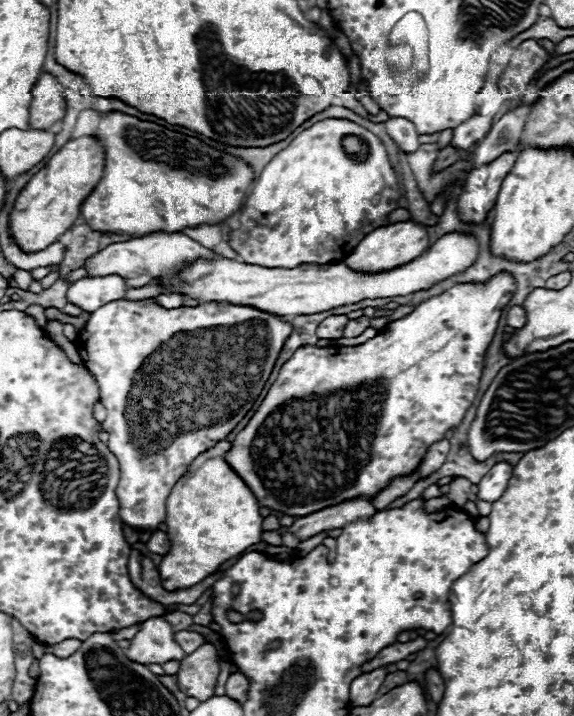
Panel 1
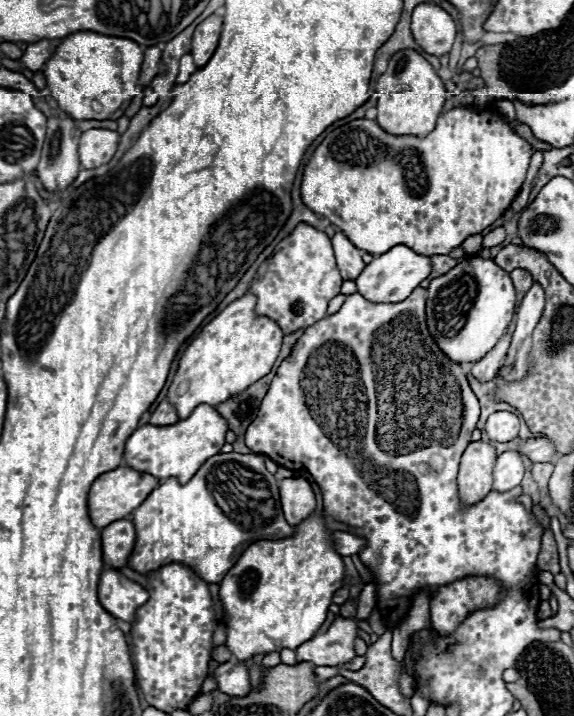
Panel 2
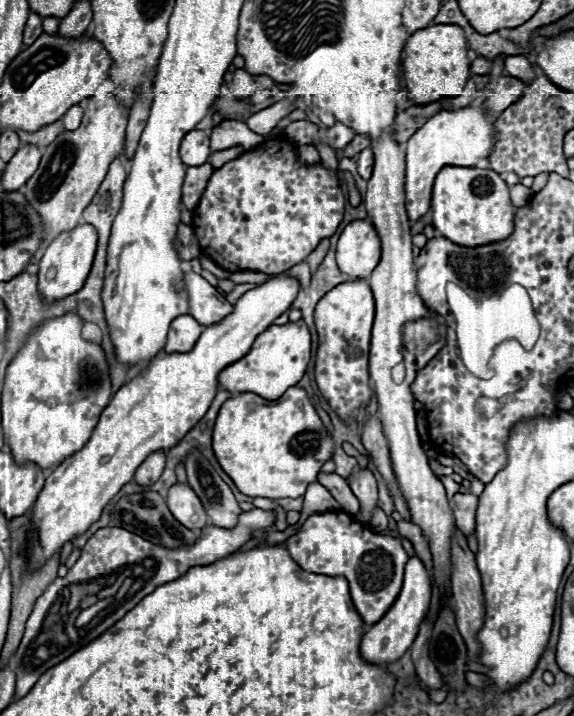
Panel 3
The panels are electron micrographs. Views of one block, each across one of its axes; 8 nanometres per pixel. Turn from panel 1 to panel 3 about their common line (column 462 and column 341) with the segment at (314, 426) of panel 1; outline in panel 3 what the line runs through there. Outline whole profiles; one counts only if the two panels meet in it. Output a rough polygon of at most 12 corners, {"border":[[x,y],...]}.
{"border":[[368,280],[316,306],[316,384],[340,418],[370,404]]}

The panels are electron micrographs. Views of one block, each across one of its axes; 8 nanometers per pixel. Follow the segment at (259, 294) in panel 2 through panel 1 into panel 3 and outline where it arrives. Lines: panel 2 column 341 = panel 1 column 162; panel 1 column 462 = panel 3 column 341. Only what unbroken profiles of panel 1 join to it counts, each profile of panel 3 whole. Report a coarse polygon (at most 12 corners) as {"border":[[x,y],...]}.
{"border":[[352,220],[336,260],[350,280],[368,278],[380,262],[374,224]]}

